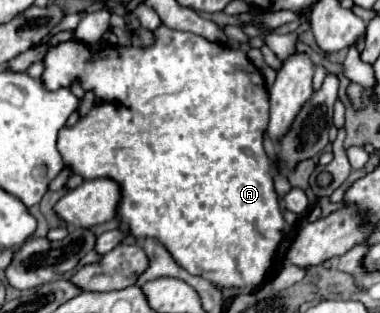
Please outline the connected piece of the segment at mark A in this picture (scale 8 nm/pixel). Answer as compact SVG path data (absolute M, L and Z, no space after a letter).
M158 27L156 31L156 43L148 49L134 49L134 47L104 47L98 51L96 59L92 57L90 49L84 45L84 43L78 43L78 41L68 41L68 43L62 43L54 49L50 49L44 57L44 73L42 73L42 79L44 79L44 85L48 89L58 89L58 87L68 87L74 79L80 79L82 87L88 91L96 91L96 97L102 97L106 101L112 101L112 99L118 99L122 101L126 107L132 109L132 117L130 121L124 121L122 115L116 111L114 105L100 105L100 107L94 107L86 117L82 117L72 129L64 127L58 135L58 151L62 153L62 159L66 165L72 167L74 173L82 175L84 179L96 179L96 177L110 177L114 181L120 183L120 189L122 189L122 201L120 201L120 207L118 207L118 217L130 227L130 233L136 237L136 239L144 239L144 237L156 237L166 249L168 253L174 257L174 261L184 267L188 273L192 275L200 275L208 281L212 281L214 285L218 287L228 287L228 289L254 289L258 285L262 285L262 281L266 279L268 271L272 269L272 263L274 263L274 255L276 255L276 249L278 245L282 243L284 239L284 215L282 215L282 209L280 209L280 201L278 201L278 193L274 189L274 179L270 175L270 163L268 163L268 157L264 153L264 147L262 147L262 133L268 125L268 91L264 89L264 79L260 75L260 71L248 61L246 57L246 51L248 51L248 45L242 45L242 49L234 51L230 47L224 47L224 45L216 45L216 43L208 43L204 37L198 37L194 33L186 33L186 31L174 31L174 29L168 29L168 27Z

